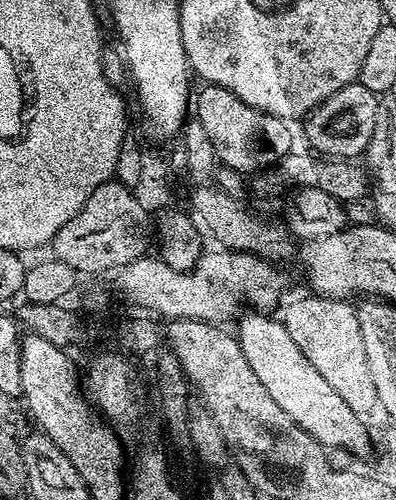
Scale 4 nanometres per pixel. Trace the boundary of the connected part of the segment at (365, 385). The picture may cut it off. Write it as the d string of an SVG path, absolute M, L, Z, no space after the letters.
M306 294L295 300L281 313L285 330L305 358L309 358L313 370L341 394L349 410L360 414L379 408L377 386L369 378L369 361L365 359L365 346L361 342L361 322L357 322L357 308L345 300L331 300L327 296Z

